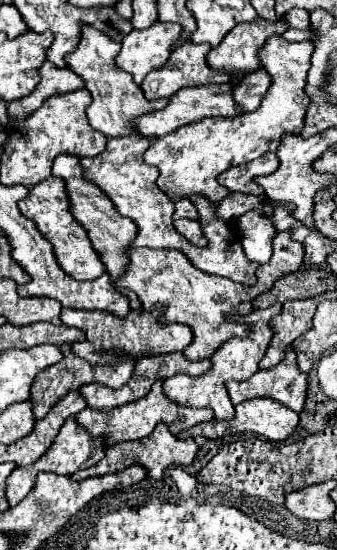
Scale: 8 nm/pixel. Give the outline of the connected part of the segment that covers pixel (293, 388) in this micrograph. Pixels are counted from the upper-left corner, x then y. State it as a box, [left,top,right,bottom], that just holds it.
[226,346,308,412]

